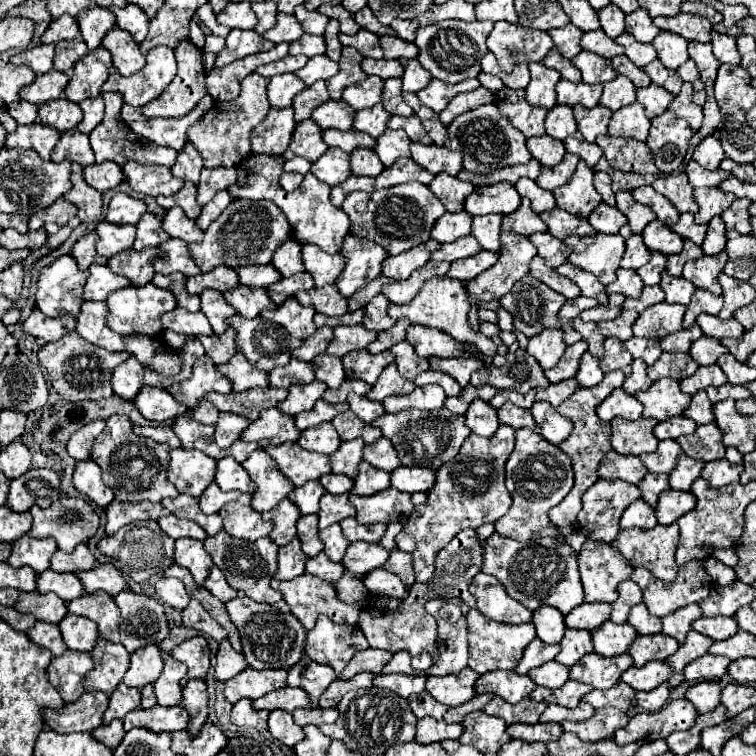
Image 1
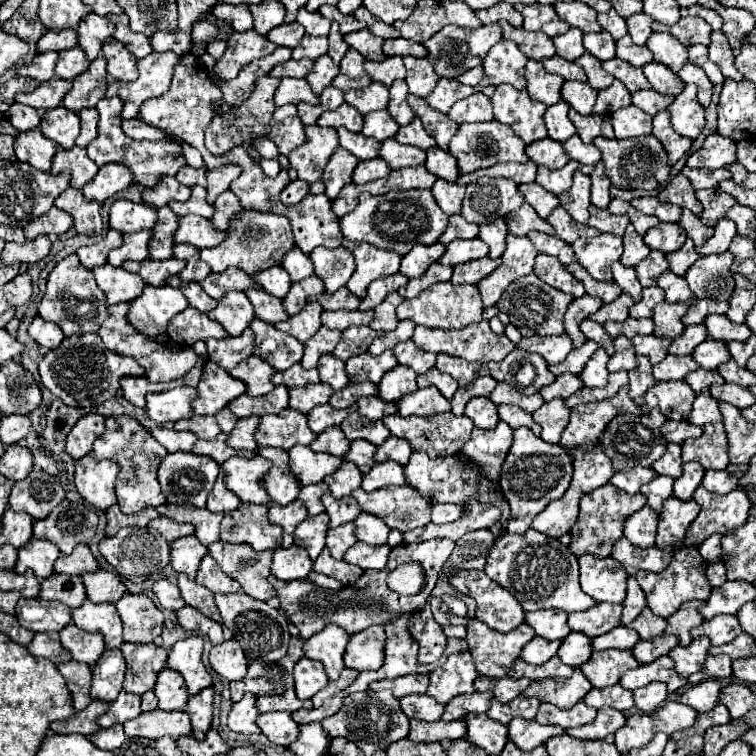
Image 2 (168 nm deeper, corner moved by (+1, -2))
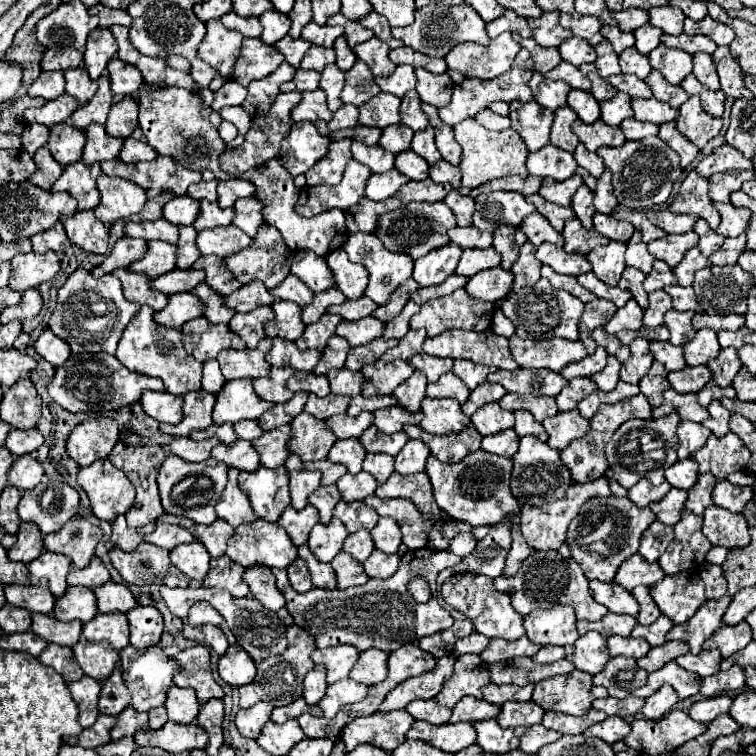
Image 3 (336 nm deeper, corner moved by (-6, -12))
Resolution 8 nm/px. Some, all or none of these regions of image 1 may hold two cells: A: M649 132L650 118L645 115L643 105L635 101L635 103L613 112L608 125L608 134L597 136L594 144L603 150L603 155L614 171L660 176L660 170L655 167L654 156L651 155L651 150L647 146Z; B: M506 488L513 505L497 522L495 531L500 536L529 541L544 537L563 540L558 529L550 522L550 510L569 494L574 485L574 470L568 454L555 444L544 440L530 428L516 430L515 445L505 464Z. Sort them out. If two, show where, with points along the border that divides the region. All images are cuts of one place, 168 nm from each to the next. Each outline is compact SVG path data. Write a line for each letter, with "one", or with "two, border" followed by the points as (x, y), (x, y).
A: two, border (607, 134), (626, 137), (645, 141)
B: one

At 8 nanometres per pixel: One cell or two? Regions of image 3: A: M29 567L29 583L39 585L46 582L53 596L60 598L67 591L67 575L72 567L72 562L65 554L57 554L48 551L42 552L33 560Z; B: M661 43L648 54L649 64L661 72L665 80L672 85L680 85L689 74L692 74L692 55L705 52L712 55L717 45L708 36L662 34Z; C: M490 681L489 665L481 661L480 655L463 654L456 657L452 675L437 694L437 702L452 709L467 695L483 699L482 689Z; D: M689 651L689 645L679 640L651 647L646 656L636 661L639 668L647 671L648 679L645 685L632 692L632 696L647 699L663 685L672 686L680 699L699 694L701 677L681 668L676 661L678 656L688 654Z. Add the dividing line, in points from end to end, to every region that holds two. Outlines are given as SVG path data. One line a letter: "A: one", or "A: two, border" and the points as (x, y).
A: one
B: two, border (662, 44), (684, 49), (691, 55)
C: one
D: two, border (675, 660), (672, 659), (659, 669), (648, 673)

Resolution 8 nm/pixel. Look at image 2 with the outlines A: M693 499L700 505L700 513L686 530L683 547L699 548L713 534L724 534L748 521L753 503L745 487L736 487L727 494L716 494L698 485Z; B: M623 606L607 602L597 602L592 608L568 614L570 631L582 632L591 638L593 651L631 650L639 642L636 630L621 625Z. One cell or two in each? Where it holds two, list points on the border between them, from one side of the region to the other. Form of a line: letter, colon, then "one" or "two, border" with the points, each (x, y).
A: one
B: two, border (621, 625), (615, 625), (608, 631), (591, 639)

